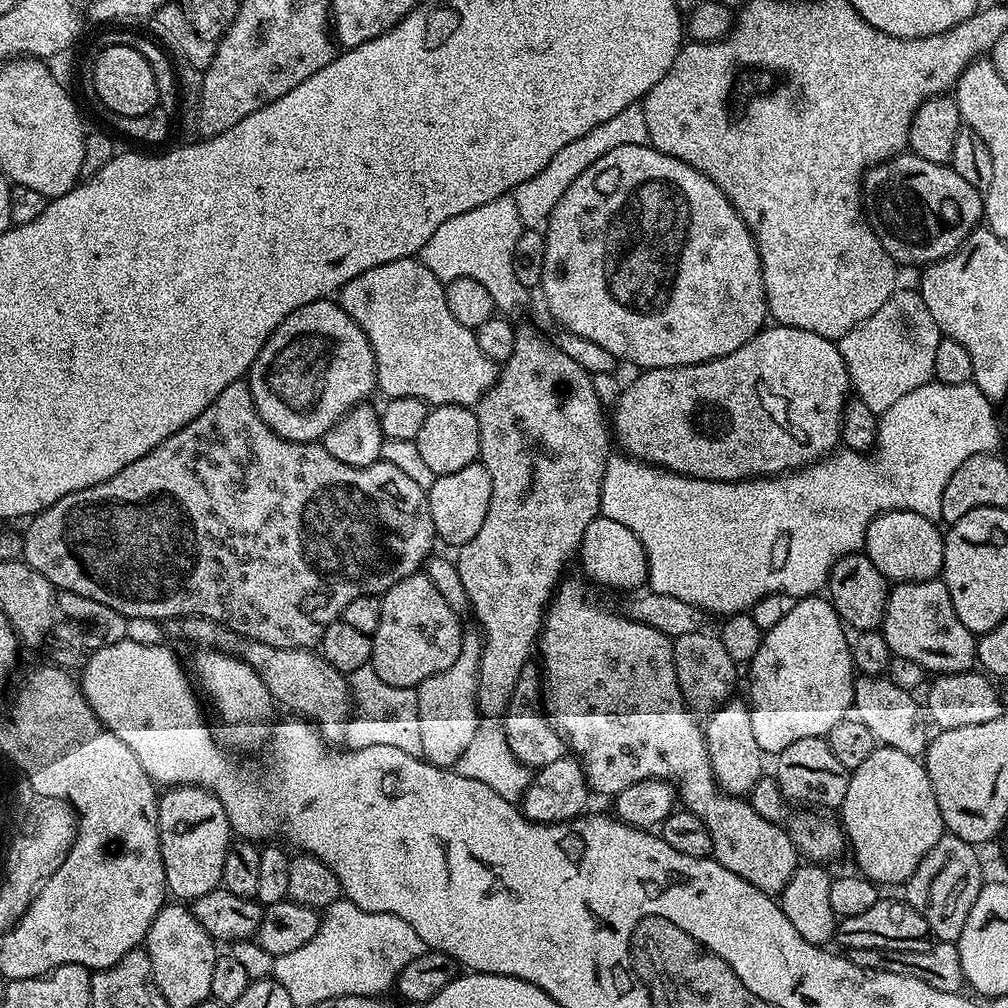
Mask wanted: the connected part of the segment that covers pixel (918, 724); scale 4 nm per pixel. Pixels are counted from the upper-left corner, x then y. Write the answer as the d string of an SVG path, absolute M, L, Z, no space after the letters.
M860 676L852 695L852 707L855 719L861 720L883 747L902 750L902 754L920 758L928 751L930 732L924 729L926 716L921 701L919 704L916 699L913 693L894 686L894 682L884 676Z

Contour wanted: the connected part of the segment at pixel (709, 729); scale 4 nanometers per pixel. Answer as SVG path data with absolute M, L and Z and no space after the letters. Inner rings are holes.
M737 698L729 699L707 713L703 721L704 741L710 754L710 764L714 778L723 792L732 796L747 797L752 787L765 775L764 760L766 753L758 746L754 738L754 726L750 723L751 707ZM708 720L708 721L707 721Z

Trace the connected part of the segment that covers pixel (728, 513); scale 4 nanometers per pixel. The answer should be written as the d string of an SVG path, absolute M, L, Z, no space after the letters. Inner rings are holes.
M933 382L930 384L917 384L898 402L887 405L879 413L880 428L876 432L876 446L871 454L854 452L851 450L836 450L819 459L814 464L807 464L799 470L789 470L779 476L761 476L750 480L695 480L692 476L679 476L676 472L666 472L662 468L645 464L639 460L629 458L627 455L609 455L606 470L600 487L600 515L610 518L614 522L622 522L638 538L648 559L647 583L651 591L658 594L670 594L670 598L682 598L682 602L690 602L695 608L705 613L721 612L721 617L727 618L737 612L752 610L759 600L772 596L775 592L785 592L791 598L803 598L816 593L828 583L828 575L832 568L843 556L863 549L868 523L882 512L913 512L922 514L922 518L936 520L942 510L942 490L946 490L946 482L950 482L950 474L966 462L974 454L983 452L995 453L1000 444L1000 424L996 421L996 412L993 401L988 400L978 390L978 386L971 382L950 386Z

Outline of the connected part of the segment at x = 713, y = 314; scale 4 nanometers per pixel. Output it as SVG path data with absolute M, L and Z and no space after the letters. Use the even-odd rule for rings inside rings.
M648 144L618 146L618 150L602 154L602 158L594 162L594 166L586 166L586 170L582 170L582 174L578 174L578 178L570 182L570 190L566 190L566 194L558 198L554 210L548 215L543 234L546 258L542 266L539 291L544 292L549 314L560 323L559 327L563 331L588 338L590 342L598 342L598 346L602 346L602 350L610 350L617 361L637 364L637 369L677 368L725 356L754 338L769 319L760 255L746 222L742 222L726 194L722 194L722 190L718 190L718 186L710 178L706 178L706 174L694 170L692 166L673 156L662 154Z

